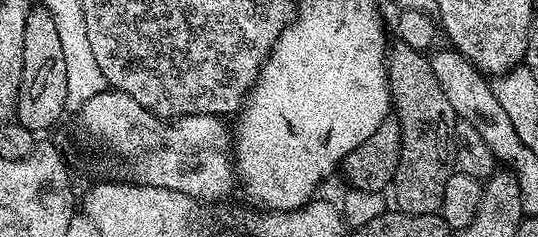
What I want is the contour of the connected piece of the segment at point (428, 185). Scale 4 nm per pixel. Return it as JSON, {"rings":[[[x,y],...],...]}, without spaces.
{"rings":[[[395,39],[390,42],[387,51],[387,86],[391,92],[393,113],[401,127],[401,159],[393,182],[395,189],[394,208],[401,213],[425,215],[439,213],[441,199],[445,195],[445,183],[453,172],[453,130],[456,123],[455,112],[437,83],[437,75],[426,52],[409,47],[404,41]]]}

